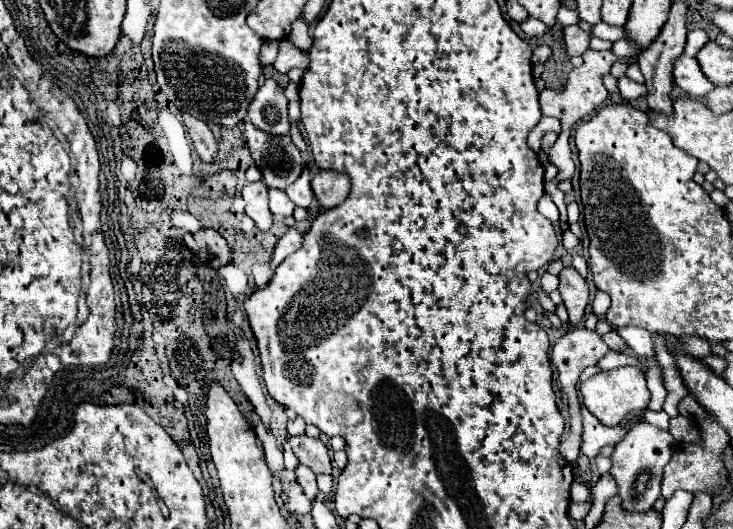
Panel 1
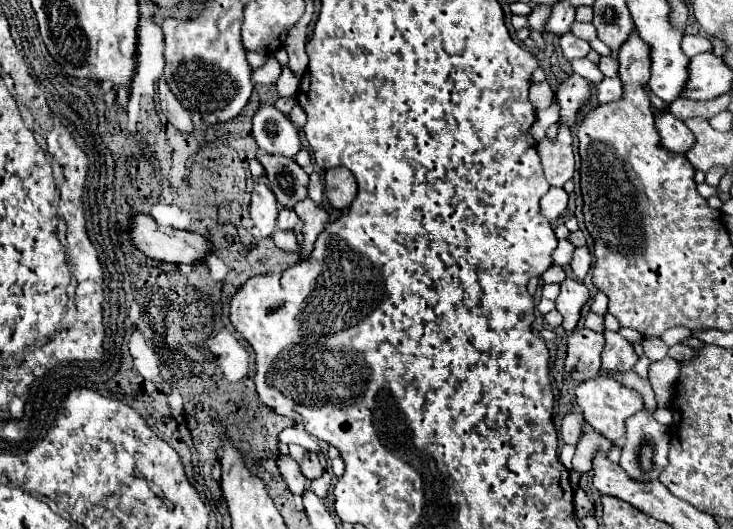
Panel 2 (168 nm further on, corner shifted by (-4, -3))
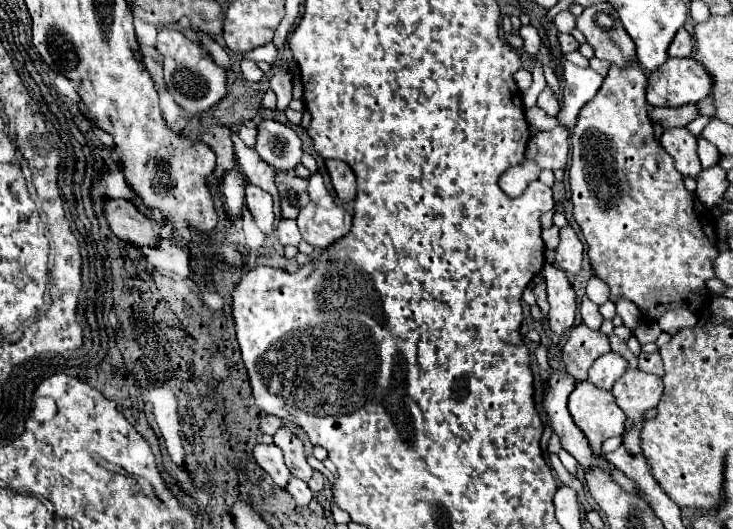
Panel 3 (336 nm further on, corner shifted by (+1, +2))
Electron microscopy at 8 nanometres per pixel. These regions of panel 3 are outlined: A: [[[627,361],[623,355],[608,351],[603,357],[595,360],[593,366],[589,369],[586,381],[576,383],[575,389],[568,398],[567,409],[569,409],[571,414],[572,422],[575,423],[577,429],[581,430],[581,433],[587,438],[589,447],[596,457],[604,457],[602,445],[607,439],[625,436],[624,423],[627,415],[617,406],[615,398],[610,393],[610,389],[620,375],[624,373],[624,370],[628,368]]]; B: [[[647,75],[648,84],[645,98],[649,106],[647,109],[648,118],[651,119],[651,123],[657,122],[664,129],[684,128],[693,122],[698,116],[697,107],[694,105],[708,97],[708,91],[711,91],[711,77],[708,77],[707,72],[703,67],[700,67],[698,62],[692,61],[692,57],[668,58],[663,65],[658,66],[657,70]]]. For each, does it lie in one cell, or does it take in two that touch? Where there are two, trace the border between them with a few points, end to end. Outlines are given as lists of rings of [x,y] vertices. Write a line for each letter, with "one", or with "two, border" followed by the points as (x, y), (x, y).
A: two, border (585, 381), (599, 388), (609, 389)
B: two, border (693, 105), (686, 103), (676, 107), (649, 106)

